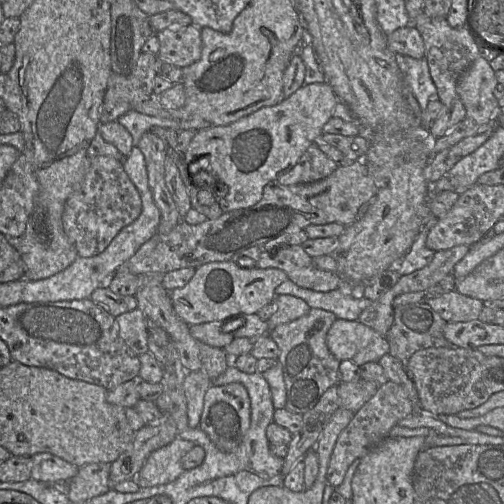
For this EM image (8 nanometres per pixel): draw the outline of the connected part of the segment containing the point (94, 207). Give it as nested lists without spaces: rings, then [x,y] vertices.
[[[96,156],[88,159],[88,170],[80,188],[66,200],[62,224],[78,256],[92,257],[102,253],[124,227],[139,217],[141,211],[141,197],[124,170],[123,160]]]

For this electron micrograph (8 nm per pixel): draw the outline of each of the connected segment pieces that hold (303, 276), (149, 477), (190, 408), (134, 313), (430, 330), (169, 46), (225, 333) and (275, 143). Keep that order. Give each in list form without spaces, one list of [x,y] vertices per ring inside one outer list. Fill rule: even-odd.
[[[301,245],[281,246],[274,252],[262,251],[256,267],[280,269],[297,286],[313,291],[328,292],[342,286],[338,273],[318,269]]]
[[[176,437],[168,445],[153,451],[138,473],[136,481],[140,488],[167,484],[176,480],[185,470],[182,457],[195,443]]]
[[[190,371],[184,379],[189,428],[198,428],[204,406],[204,397],[212,385],[211,379],[201,371]]]
[[[136,308],[115,318],[118,334],[125,344],[138,356],[148,352],[149,333],[144,314]]]
[[[417,302],[394,309],[394,321],[386,334],[389,354],[398,358],[406,368],[409,358],[418,350],[431,347],[461,348],[450,343],[444,336],[447,322],[427,303]]]
[[[194,24],[172,25],[156,33],[160,47],[158,58],[164,62],[187,68],[201,57],[201,28]]]
[[[233,316],[223,321],[191,325],[190,334],[204,344],[223,349],[234,340],[234,329],[243,326],[242,316]]]
[[[326,82],[304,84],[274,106],[262,107],[229,125],[196,131],[183,153],[184,160],[195,160],[197,164],[202,165],[206,181],[201,180],[199,187],[209,190],[215,196],[215,201],[223,213],[254,206],[261,200],[264,187],[292,169],[306,149],[319,140],[323,134],[323,126],[332,117],[332,111],[338,101],[332,87]],[[200,156],[209,160],[208,166],[197,162]]]

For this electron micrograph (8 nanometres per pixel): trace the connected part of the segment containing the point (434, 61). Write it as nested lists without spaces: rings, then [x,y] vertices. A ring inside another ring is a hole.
[[[421,12],[411,24],[421,34],[424,43],[424,58],[437,88],[438,100],[443,104],[442,112],[432,122],[429,129],[430,137],[436,139],[447,134],[466,118],[466,110],[456,92],[456,85],[459,77],[480,56],[480,47],[465,27],[453,28],[446,18],[430,17],[425,12]]]

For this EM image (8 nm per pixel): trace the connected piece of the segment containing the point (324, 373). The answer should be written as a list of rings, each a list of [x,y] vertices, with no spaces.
[[[319,308],[310,311],[289,323],[281,324],[270,331],[269,336],[279,348],[278,362],[281,364],[287,390],[286,409],[296,414],[311,410],[324,392],[339,382],[339,364],[326,344],[326,336],[335,314]]]

